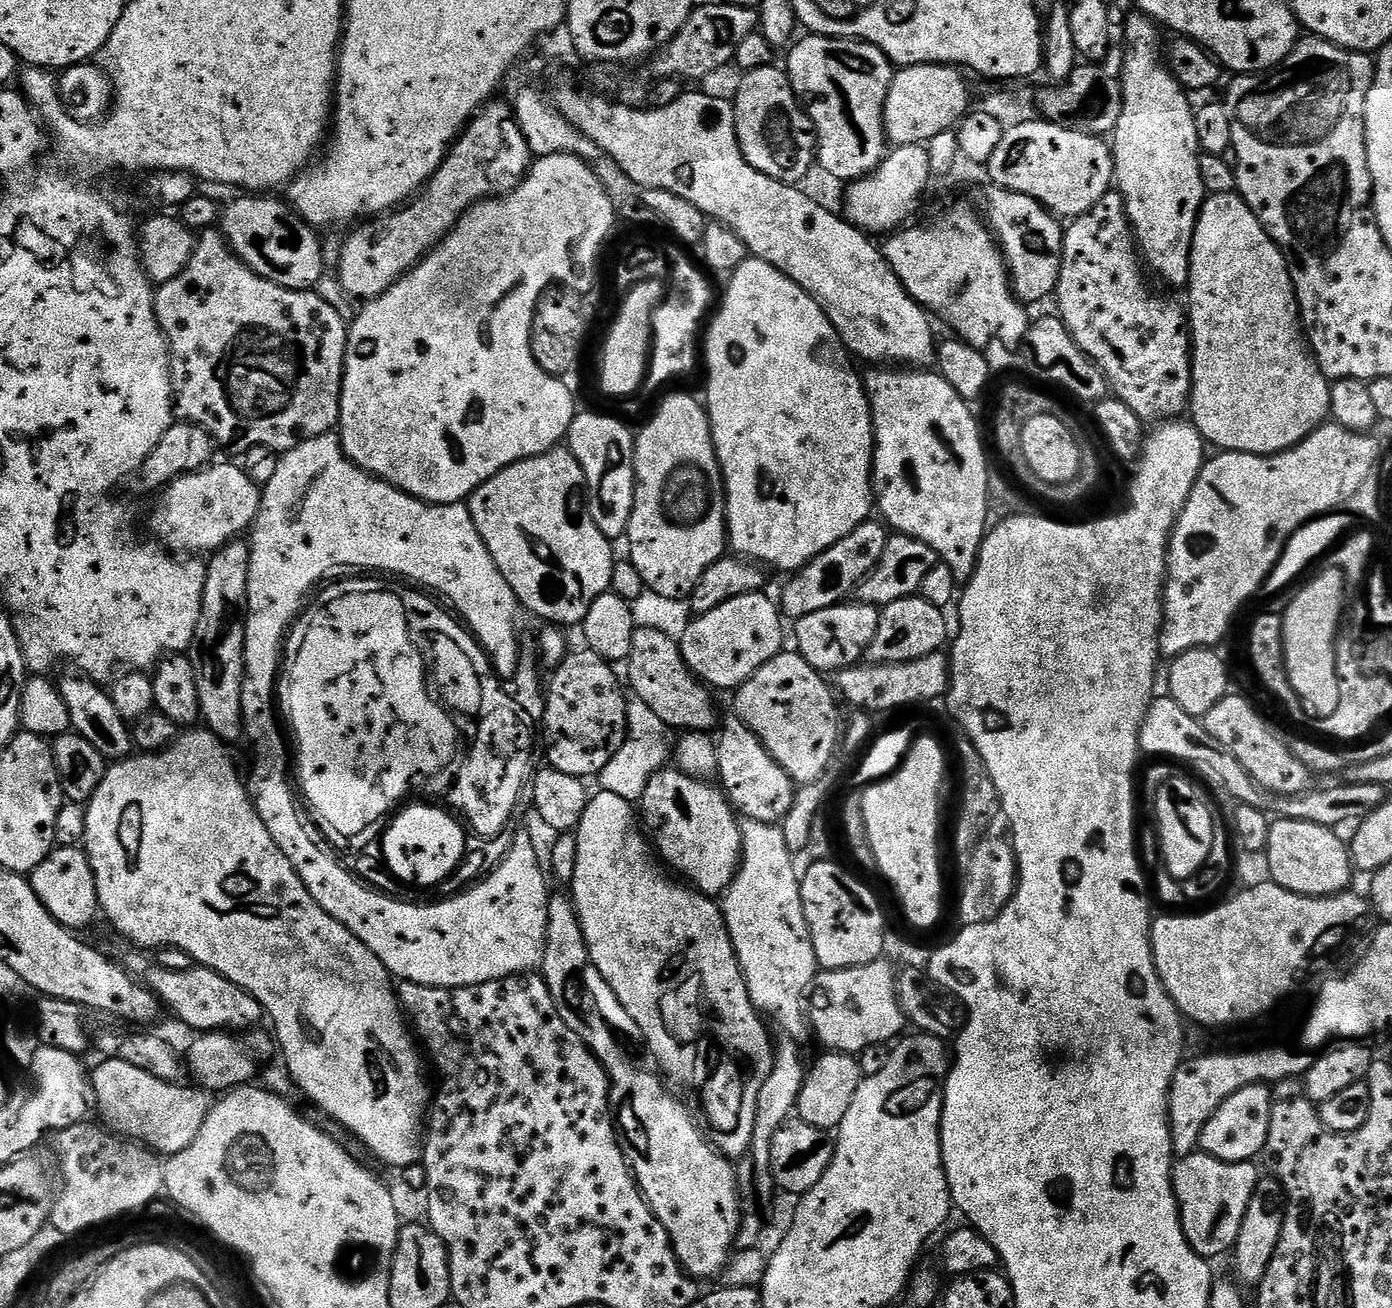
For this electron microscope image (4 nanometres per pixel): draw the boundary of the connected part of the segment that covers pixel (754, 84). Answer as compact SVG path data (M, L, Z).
M777 65L744 72L733 99L736 137L742 154L754 170L793 186L811 170L816 160L816 129L799 102L785 69Z

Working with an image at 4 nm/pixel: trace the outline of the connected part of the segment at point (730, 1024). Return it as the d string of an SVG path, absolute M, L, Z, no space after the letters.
M603 790L597 791L597 793L597 796L595 793L589 799L580 824L574 829L578 846L578 866L574 866L574 878L570 882L570 888L572 888L570 895L572 903L576 905L576 913L580 915L580 925L582 934L586 938L591 967L593 969L596 967L600 971L601 978L608 983L609 990L616 995L616 1000L624 1007L625 1014L636 1023L637 1030L644 1035L644 1040L648 1043L653 1058L656 1059L657 1066L655 1065L655 1067L662 1073L663 1079L669 1085L677 1084L680 1088L700 1088L700 1100L704 1103L704 1116L708 1119L709 1126L712 1127L710 1139L716 1151L729 1158L747 1157L751 1146L751 1136L754 1134L758 1094L761 1093L763 1083L766 1082L766 1078L771 1072L774 1040L772 1036L768 1037L768 1032L764 1029L763 1024L765 1021L760 1012L751 1004L748 987L744 981L744 971L740 969L740 963L724 921L724 909L713 897L706 896L699 890L693 890L683 883L675 884L671 880L673 877L658 863L653 845L650 843L649 837L642 831L642 824L638 819L638 812L633 801L618 798L618 794L610 794Z

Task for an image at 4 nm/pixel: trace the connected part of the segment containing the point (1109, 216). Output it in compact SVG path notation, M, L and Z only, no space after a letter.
M1109 190L1090 211L1075 217L1069 224L1072 225L1064 228L1062 266L1054 293L1054 301L1060 307L1058 315L1068 327L1068 333L1103 372L1111 395L1126 402L1140 420L1171 422L1183 417L1189 411L1192 398L1190 321L1183 303L1175 304L1148 289L1142 256L1128 222L1128 213L1124 211L1124 196L1118 190Z

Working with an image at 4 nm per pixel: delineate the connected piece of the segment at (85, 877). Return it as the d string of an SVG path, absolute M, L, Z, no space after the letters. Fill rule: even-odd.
M53 847L52 853L31 872L30 883L42 906L63 928L69 930L88 928L95 922L96 915L98 917L101 915L94 870L83 847Z

